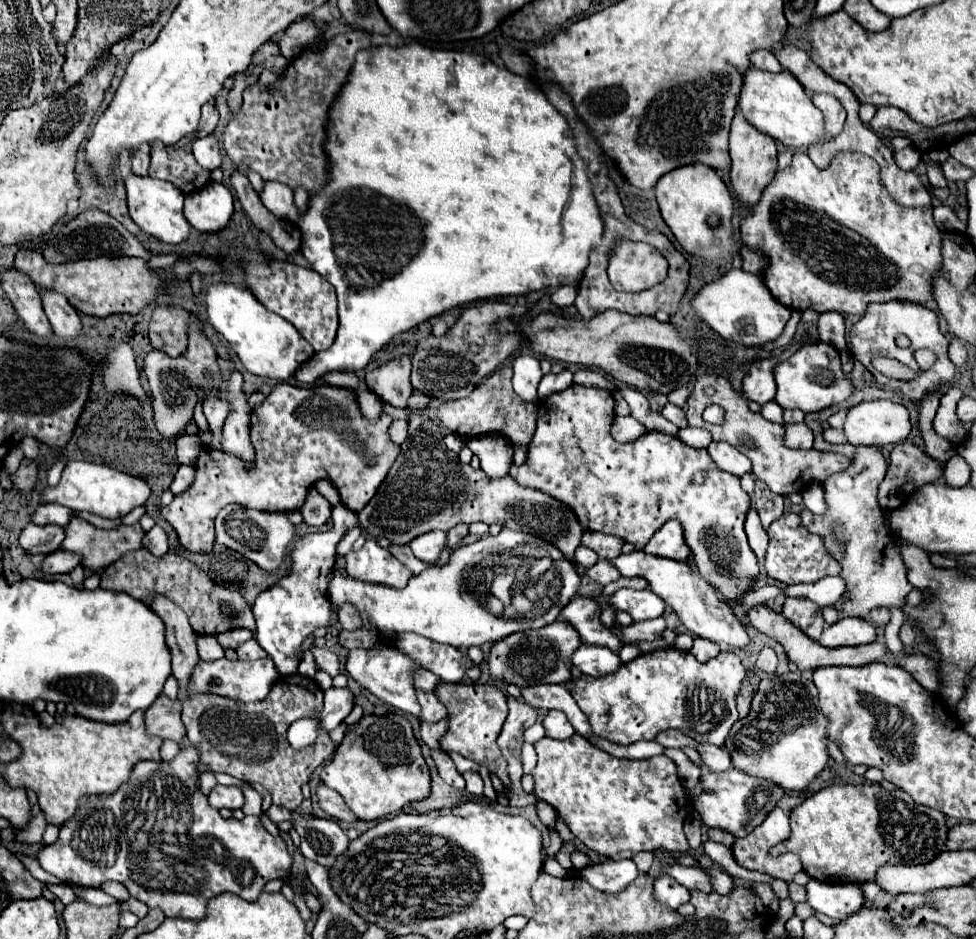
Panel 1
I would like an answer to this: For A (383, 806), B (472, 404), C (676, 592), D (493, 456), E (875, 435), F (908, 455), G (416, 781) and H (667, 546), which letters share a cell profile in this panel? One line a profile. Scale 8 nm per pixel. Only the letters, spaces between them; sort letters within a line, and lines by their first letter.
A G
B
C
D
E
F
H

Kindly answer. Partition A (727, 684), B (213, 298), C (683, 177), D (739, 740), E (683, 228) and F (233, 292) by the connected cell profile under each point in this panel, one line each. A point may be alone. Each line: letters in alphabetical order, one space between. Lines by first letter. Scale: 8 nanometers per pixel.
A
B F
C E
D

